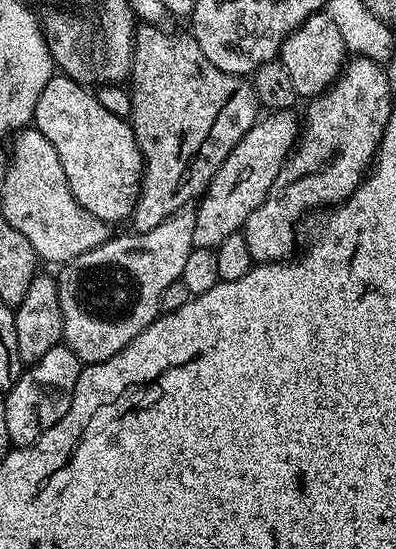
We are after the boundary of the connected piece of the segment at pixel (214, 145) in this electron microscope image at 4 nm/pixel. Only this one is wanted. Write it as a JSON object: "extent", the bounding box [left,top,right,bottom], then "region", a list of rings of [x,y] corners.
{"extent":[129,24,261,234],"region":[[[148,24],[140,25],[136,29],[135,54],[131,58],[131,72],[129,75],[129,87],[131,86],[131,114],[129,113],[129,121],[131,129],[135,132],[135,139],[143,157],[143,177],[139,184],[139,197],[135,200],[135,209],[131,212],[129,222],[130,225],[135,225],[134,229],[140,234],[157,228],[157,224],[169,220],[171,215],[179,210],[190,207],[202,195],[208,184],[210,184],[212,176],[218,172],[224,160],[231,155],[232,148],[243,139],[245,132],[249,132],[251,127],[255,125],[257,115],[261,110],[259,101],[255,98],[255,89],[251,87],[251,83],[246,77],[221,72],[221,68],[213,68],[213,64],[209,64],[209,60],[205,60],[205,56],[195,42],[194,37],[178,38],[177,35],[166,34],[163,30],[165,29],[162,25]]]}

